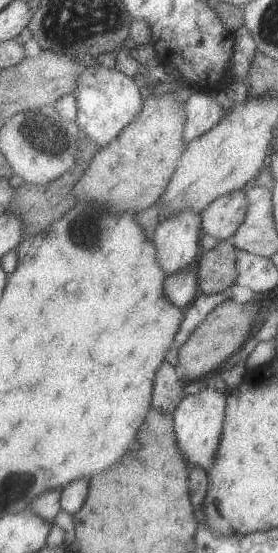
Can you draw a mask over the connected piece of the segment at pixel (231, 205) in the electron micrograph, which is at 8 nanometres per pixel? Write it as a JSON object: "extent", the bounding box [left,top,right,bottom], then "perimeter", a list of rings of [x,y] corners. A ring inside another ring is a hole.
{"extent":[202,188,249,242],"perimeter":[[[247,188],[219,198],[202,213],[203,234],[215,237],[220,242],[233,238],[243,227],[249,207]]]}

